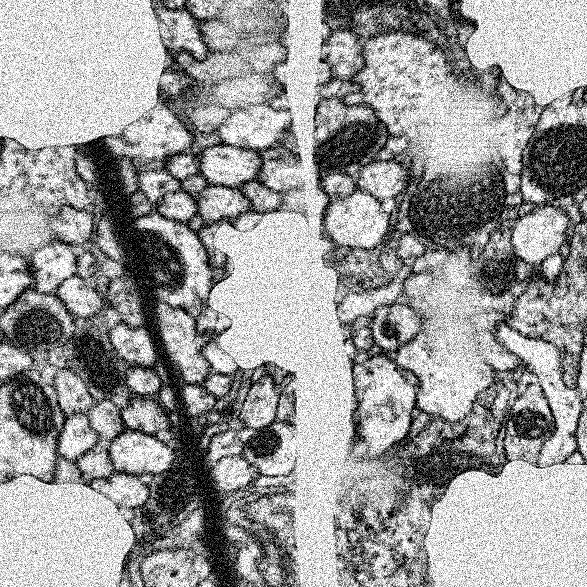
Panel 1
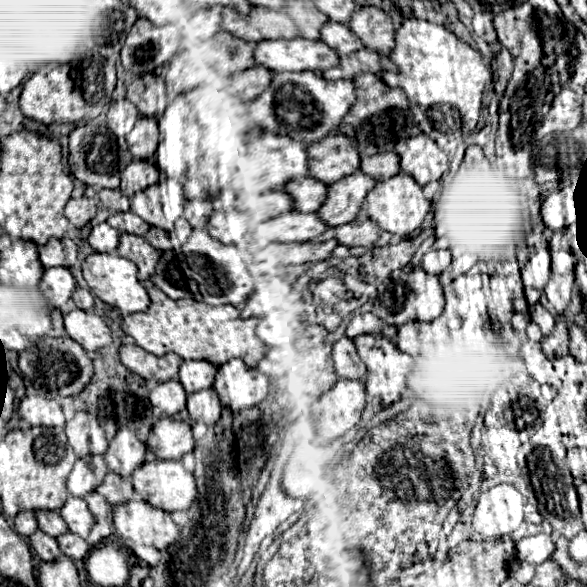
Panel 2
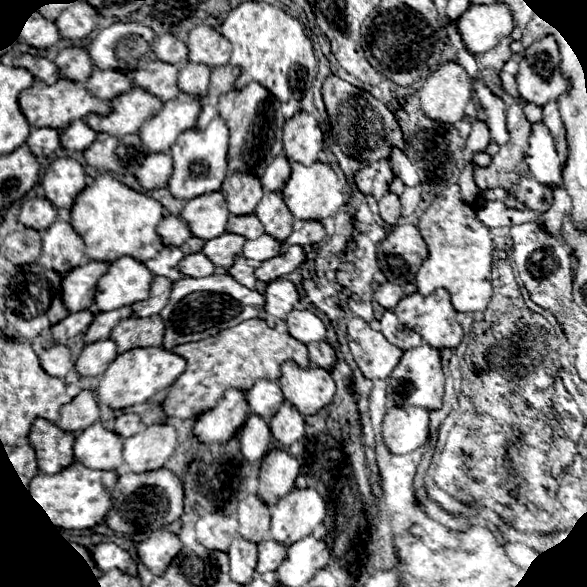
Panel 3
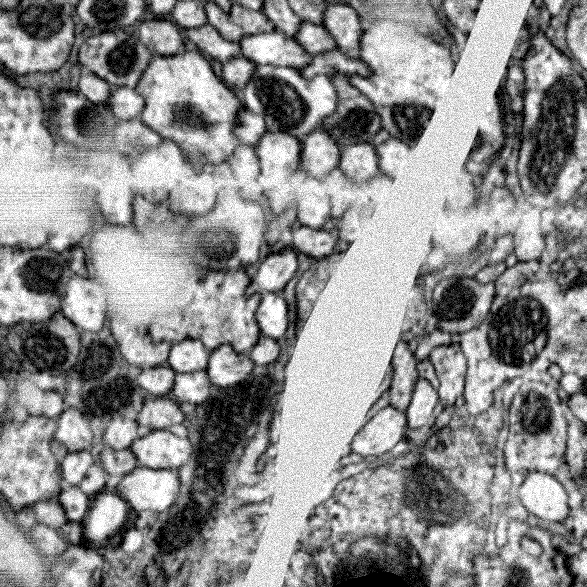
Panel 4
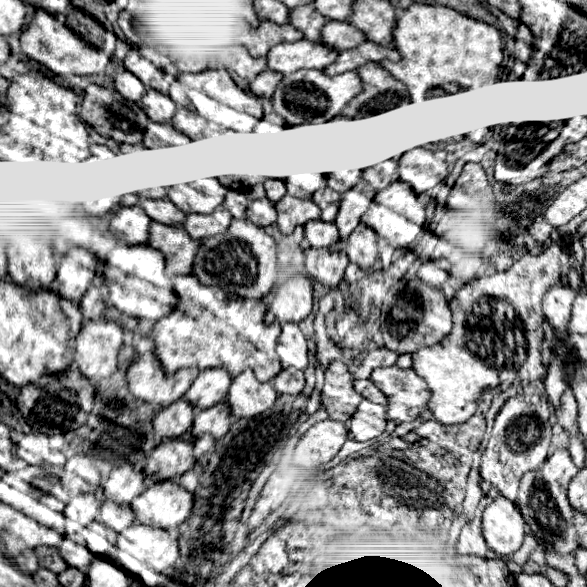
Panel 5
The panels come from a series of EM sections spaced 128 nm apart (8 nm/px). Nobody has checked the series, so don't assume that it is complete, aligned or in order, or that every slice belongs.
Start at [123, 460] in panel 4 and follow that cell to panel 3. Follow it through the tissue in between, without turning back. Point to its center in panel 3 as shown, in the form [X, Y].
[271, 555]

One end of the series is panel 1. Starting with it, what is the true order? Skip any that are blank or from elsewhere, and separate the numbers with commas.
1, 3, 2, 5, 4

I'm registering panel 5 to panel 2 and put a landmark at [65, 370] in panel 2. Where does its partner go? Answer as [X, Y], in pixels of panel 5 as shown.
[57, 406]

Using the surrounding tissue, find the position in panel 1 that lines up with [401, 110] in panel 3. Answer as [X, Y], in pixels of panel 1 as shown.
[509, 211]

